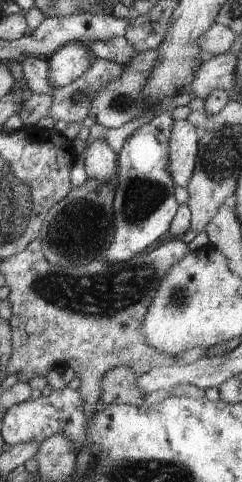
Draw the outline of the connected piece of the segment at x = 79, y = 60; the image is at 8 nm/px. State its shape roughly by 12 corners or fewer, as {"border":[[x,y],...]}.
{"border":[[71,42],[50,58],[49,83],[56,89],[81,77],[93,56]]}

